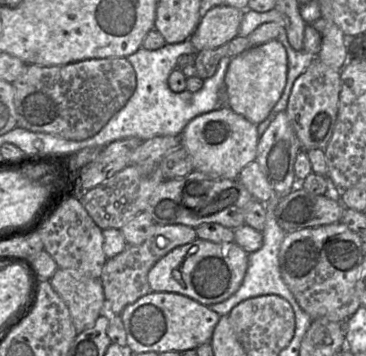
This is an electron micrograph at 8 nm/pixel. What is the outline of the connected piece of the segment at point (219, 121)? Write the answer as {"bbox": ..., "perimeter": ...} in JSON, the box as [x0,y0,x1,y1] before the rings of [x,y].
{"bbox":[180,105,258,179],"perimeter":[[[228,105],[193,118],[180,134],[181,146],[190,155],[194,171],[225,179],[237,179],[240,171],[255,161],[258,141],[257,125],[234,112]]]}

